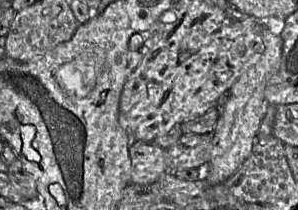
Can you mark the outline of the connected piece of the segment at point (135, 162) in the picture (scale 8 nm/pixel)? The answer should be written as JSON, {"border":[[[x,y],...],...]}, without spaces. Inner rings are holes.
{"border":[[[131,141],[128,151],[132,184],[151,185],[169,171],[165,150],[152,142]]]}

